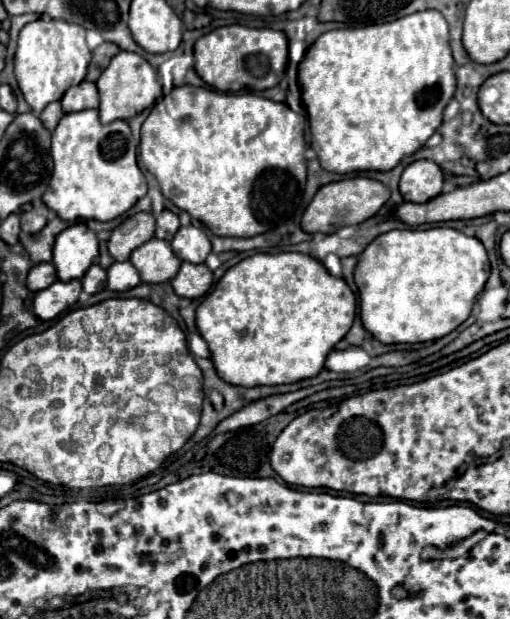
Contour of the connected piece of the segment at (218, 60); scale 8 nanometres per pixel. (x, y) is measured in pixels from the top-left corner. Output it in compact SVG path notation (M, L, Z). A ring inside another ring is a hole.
M240 24L220 26L194 44L194 70L220 92L260 92L274 88L284 76L288 62L288 38L270 28L248 28Z

